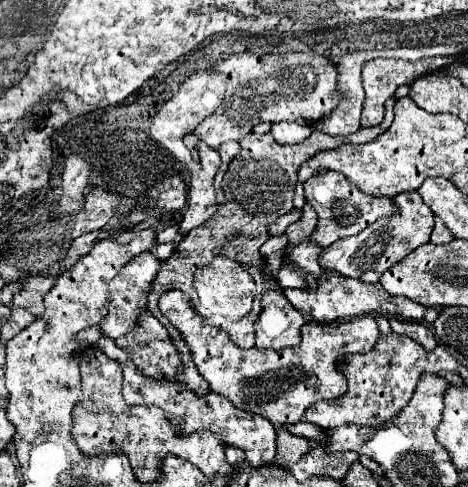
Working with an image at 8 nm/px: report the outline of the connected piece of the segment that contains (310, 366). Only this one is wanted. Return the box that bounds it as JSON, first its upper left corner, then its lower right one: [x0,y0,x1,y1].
[159,290,379,426]

